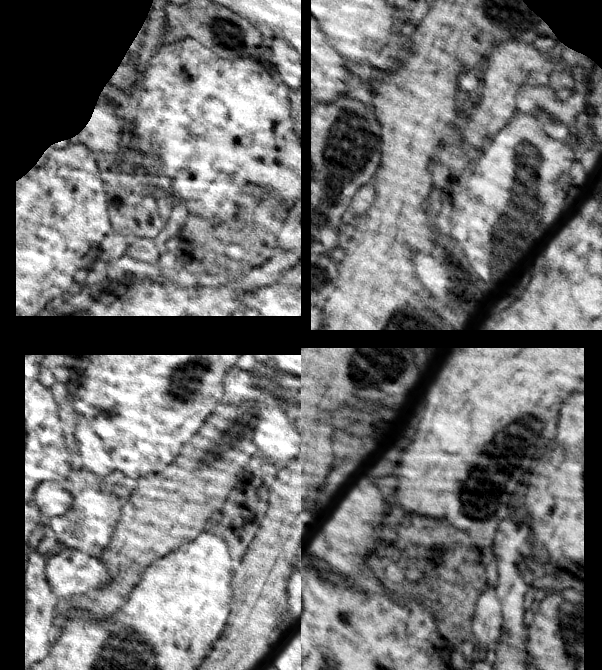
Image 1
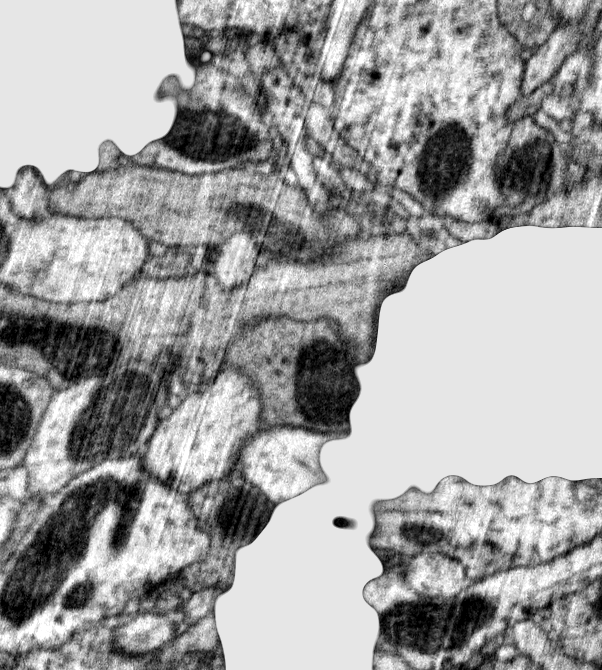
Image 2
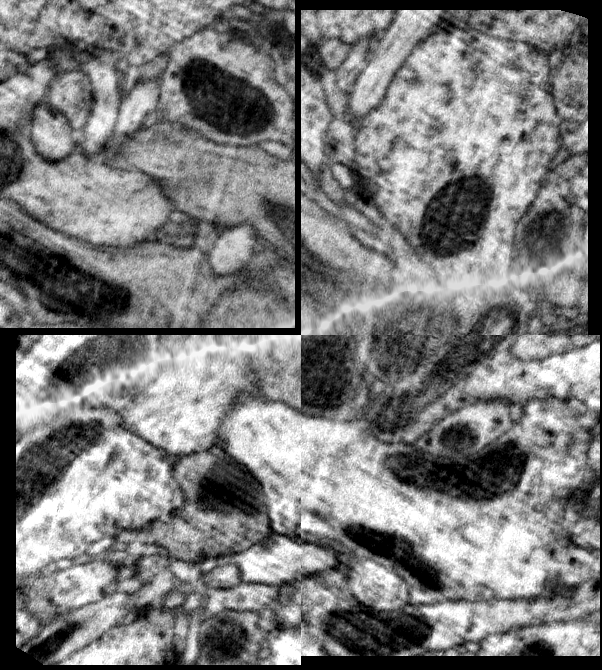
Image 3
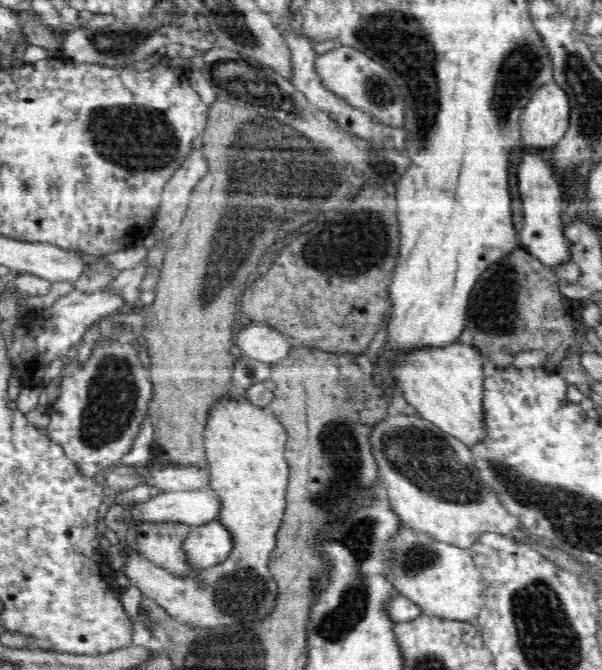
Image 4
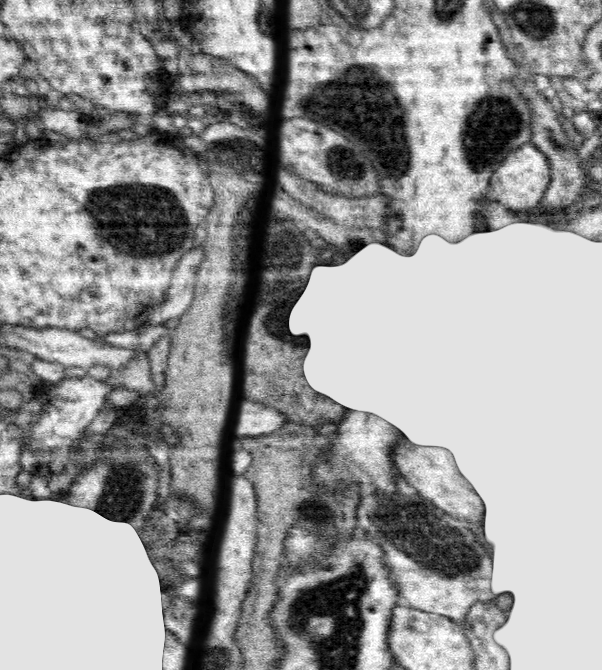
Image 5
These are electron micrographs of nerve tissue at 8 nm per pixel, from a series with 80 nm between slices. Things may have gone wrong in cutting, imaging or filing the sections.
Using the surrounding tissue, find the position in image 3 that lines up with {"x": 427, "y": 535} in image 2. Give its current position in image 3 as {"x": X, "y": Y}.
{"x": 383, "y": 544}

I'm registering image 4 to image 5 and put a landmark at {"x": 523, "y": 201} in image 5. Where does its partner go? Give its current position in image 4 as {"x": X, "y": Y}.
{"x": 548, "y": 140}

